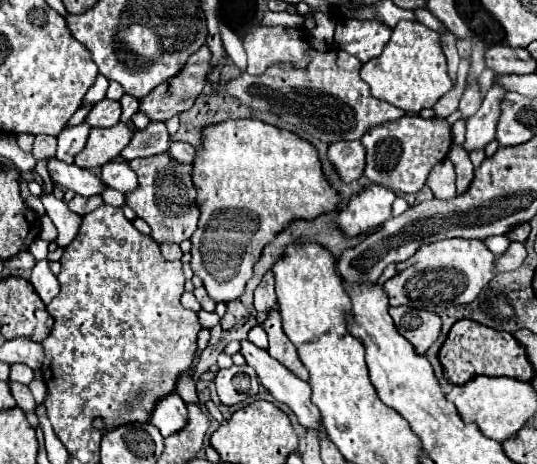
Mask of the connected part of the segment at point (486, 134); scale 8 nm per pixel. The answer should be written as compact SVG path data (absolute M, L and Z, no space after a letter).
M493 84L493 88L483 98L483 104L477 110L477 114L473 114L467 120L467 134L465 134L465 144L463 144L467 152L483 150L495 138L495 126L499 118L499 100L503 96L505 96L505 90Z

